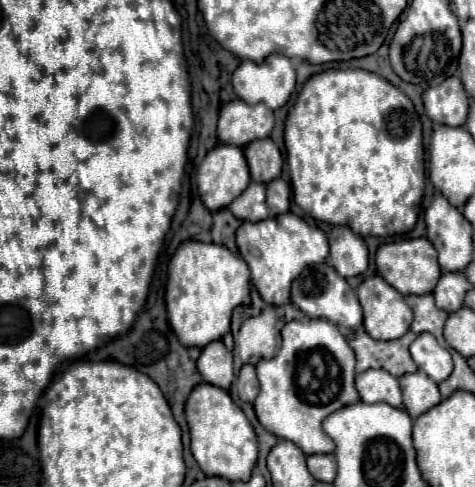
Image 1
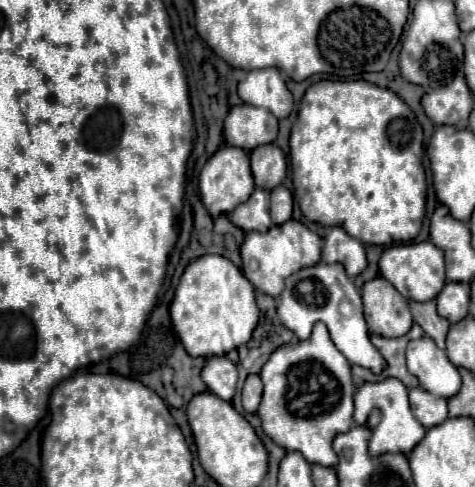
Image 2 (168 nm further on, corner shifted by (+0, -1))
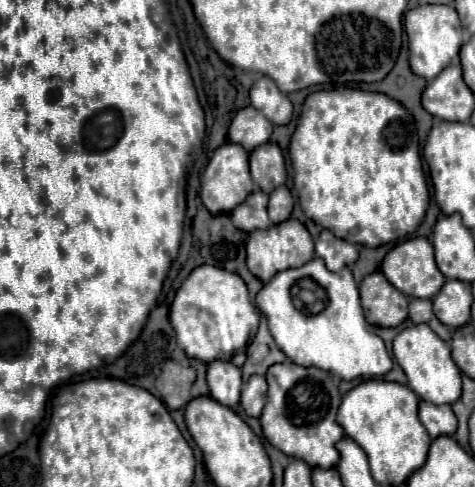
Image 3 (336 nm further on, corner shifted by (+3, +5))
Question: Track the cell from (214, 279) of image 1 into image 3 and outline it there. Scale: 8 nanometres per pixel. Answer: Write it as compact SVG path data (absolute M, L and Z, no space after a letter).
M210 264L196 266L178 288L170 306L170 322L176 330L178 346L202 362L230 360L234 352L246 348L250 330L258 328L260 314L248 296L244 280L224 268Z

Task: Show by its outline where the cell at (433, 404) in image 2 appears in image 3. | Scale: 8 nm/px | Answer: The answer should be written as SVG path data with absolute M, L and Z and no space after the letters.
M420 400L418 404L418 418L424 424L424 428L428 430L428 434L432 438L440 436L440 434L454 434L456 428L456 416L452 412L452 408L448 404L436 406L430 402Z

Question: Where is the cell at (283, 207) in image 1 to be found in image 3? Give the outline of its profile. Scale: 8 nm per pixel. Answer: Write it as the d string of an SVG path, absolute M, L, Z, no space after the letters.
M278 186L270 192L270 206L268 206L270 220L274 224L280 224L282 220L288 220L292 214L292 194L286 186Z

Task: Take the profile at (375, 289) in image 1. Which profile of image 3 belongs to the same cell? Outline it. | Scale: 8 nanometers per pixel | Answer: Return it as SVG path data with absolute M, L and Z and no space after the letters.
M382 272L368 274L360 282L360 298L366 320L372 326L394 328L408 318L408 298L398 292Z

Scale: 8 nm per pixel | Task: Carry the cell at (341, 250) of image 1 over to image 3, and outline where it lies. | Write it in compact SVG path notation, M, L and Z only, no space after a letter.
M322 230L316 238L316 256L324 258L328 264L334 264L336 260L342 260L342 266L352 266L358 260L358 250L354 244L334 236L330 230Z

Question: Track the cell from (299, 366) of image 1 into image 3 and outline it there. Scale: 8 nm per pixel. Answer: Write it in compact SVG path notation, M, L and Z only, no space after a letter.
M294 362L272 364L266 372L268 380L268 402L262 410L260 424L268 442L288 456L306 460L310 466L332 468L338 464L336 442L344 436L342 426L336 422L340 406L338 380L316 366L304 368Z

